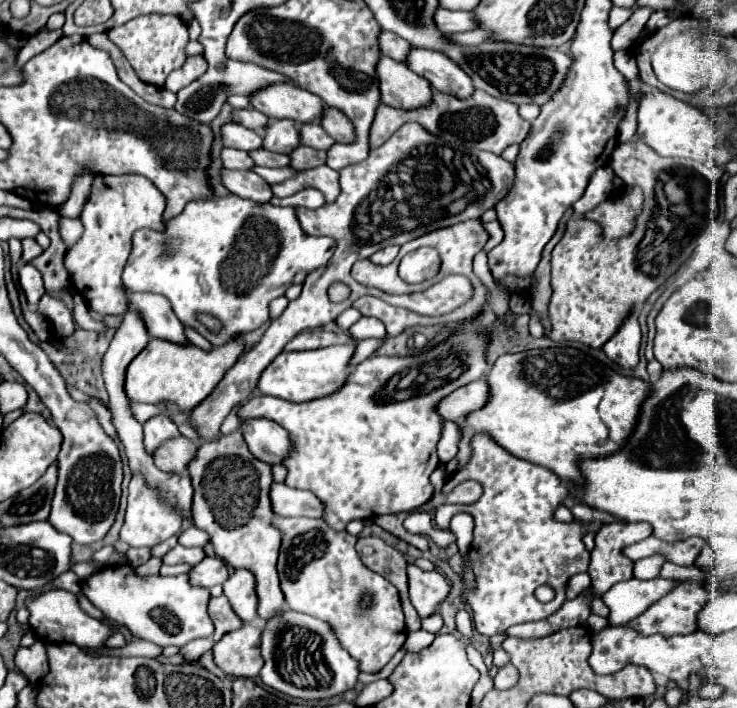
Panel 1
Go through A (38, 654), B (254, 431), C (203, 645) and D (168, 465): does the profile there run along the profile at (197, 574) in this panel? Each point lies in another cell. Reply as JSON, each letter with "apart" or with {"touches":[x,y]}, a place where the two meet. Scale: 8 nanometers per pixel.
{"A":"apart","B":"apart","C":"apart","D":"apart"}

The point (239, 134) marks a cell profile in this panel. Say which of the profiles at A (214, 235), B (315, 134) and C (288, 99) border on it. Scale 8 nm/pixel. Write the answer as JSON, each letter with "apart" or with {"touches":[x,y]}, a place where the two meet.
{"A":"apart","B":"apart","C":"apart"}

